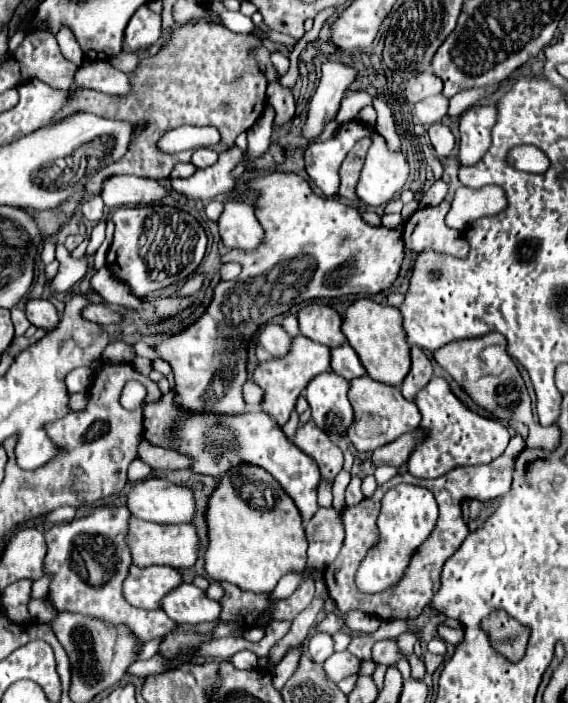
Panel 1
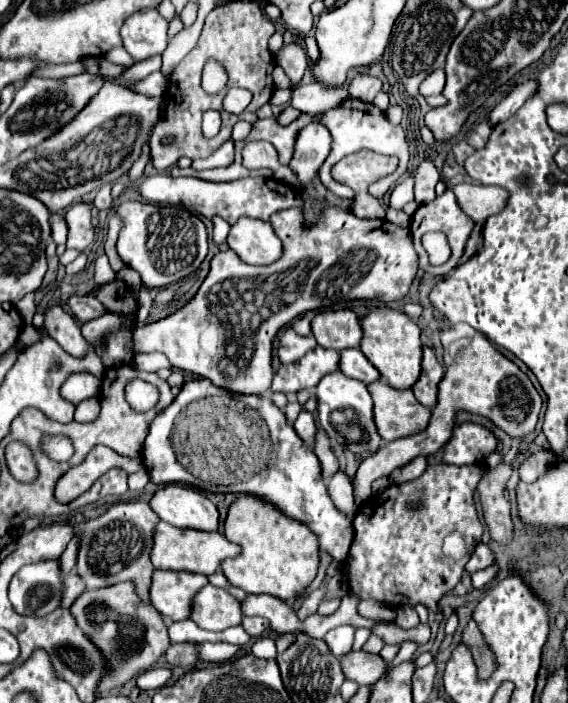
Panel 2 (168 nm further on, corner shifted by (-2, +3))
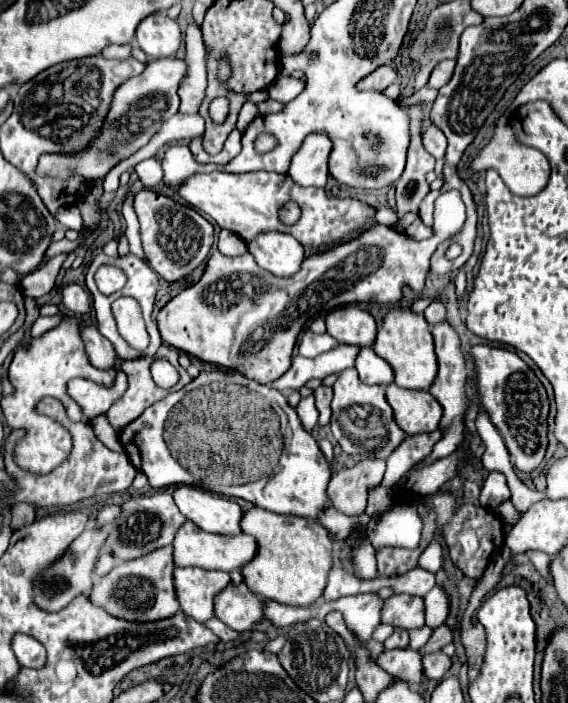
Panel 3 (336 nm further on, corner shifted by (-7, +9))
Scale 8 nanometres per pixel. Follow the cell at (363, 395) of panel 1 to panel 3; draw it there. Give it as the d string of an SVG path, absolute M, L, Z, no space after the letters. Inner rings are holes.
M387 385L387 403L393 409L393 417L407 435L429 433L439 427L441 405L429 391L403 389L399 385Z

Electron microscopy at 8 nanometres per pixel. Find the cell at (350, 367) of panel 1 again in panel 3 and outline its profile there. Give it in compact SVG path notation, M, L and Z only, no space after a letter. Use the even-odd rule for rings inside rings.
M361 347L357 353L355 369L363 383L369 385L389 385L393 381L393 369L385 363L371 347Z

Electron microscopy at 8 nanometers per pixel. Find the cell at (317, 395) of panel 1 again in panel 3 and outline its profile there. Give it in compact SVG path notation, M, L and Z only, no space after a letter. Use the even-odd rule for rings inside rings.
M345 369L339 373L333 385L331 409L333 409L331 415L333 437L339 441L341 449L349 455L387 459L395 451L395 447L405 439L405 433L397 427L393 411L385 401L385 387L361 383L355 369Z

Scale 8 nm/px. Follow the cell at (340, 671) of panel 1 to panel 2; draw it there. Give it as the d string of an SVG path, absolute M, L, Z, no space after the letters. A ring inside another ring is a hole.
M350 651L340 659L342 671L346 679L356 681L358 685L372 685L388 673L388 661L380 655L372 655L366 651Z

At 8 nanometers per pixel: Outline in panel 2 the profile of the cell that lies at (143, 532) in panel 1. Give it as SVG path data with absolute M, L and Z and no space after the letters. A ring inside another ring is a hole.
M160 523L156 527L156 543L152 549L152 563L156 569L170 569L170 571L192 571L202 575L212 575L218 571L220 563L228 557L238 557L240 547L230 543L222 533L206 533L196 529L180 529L170 523Z

